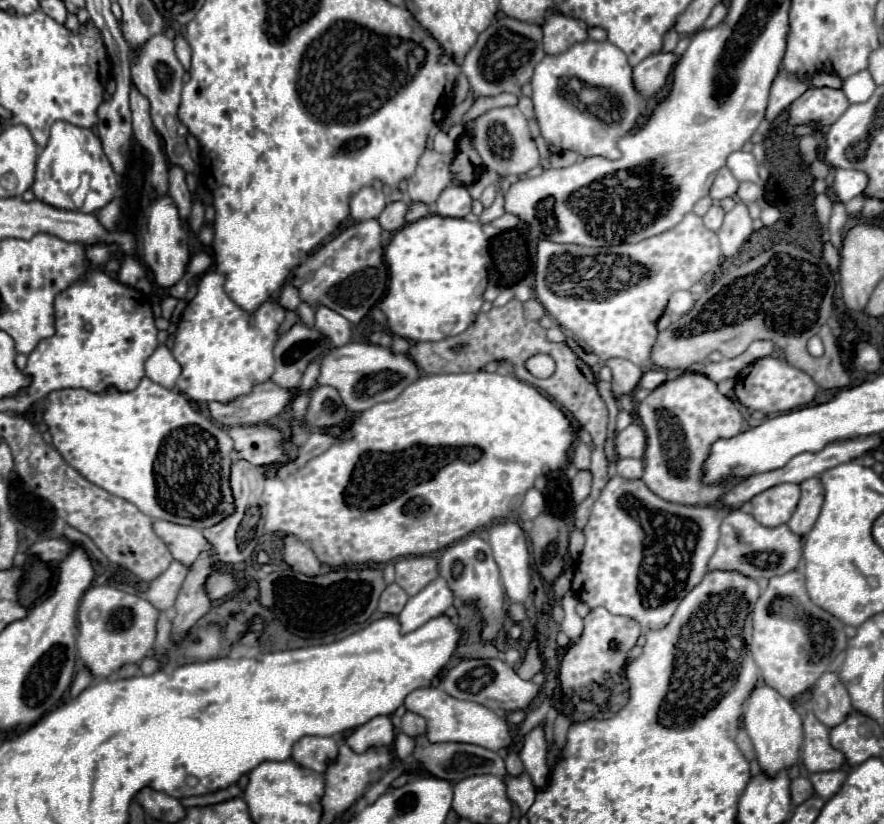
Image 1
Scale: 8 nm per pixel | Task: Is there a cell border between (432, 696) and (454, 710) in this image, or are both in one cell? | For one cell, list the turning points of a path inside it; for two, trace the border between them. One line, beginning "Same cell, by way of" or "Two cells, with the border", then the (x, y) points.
Same cell, by way of (439, 707)

